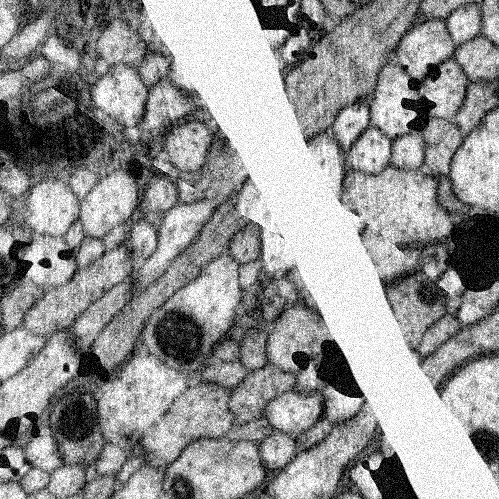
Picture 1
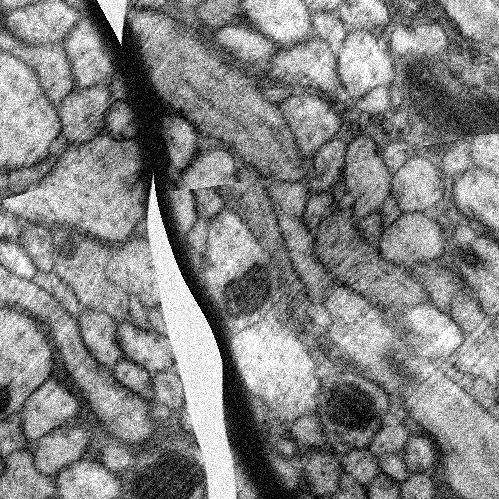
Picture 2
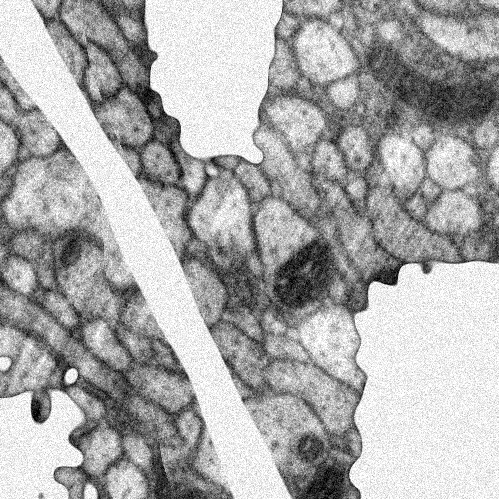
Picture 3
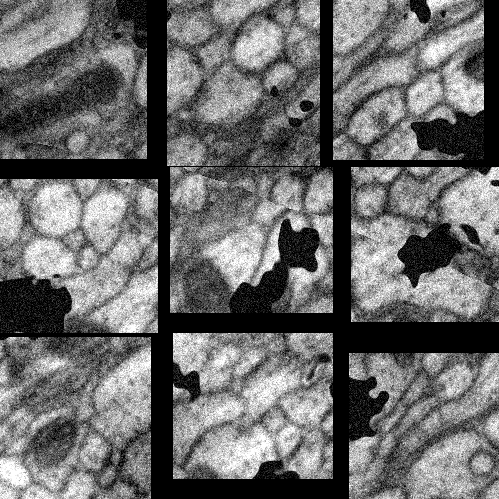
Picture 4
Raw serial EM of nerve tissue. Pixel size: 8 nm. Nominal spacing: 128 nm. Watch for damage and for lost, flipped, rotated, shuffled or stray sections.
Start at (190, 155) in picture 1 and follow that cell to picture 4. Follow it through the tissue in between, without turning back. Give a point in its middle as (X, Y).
(178, 161)

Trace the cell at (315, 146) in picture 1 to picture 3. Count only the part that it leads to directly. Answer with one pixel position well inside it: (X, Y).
(219, 216)

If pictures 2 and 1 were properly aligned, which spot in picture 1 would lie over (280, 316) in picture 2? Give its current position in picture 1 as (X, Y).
(129, 343)

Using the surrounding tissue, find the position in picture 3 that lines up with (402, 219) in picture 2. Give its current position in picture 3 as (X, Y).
(433, 201)

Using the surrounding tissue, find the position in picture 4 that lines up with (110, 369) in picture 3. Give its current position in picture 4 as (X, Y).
(364, 472)

